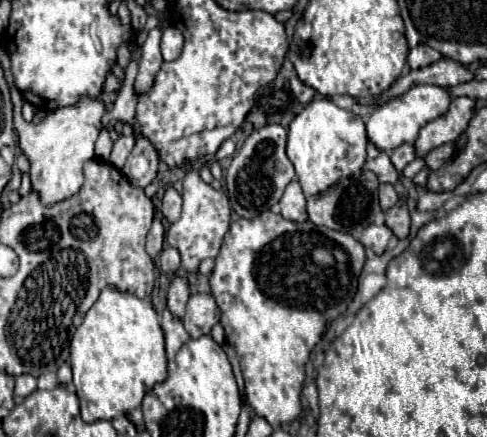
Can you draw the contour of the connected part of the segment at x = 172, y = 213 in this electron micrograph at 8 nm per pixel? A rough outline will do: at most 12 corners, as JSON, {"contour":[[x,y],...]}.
{"contour":[[171,187],[163,195],[161,213],[169,223],[181,215],[181,195]]}

